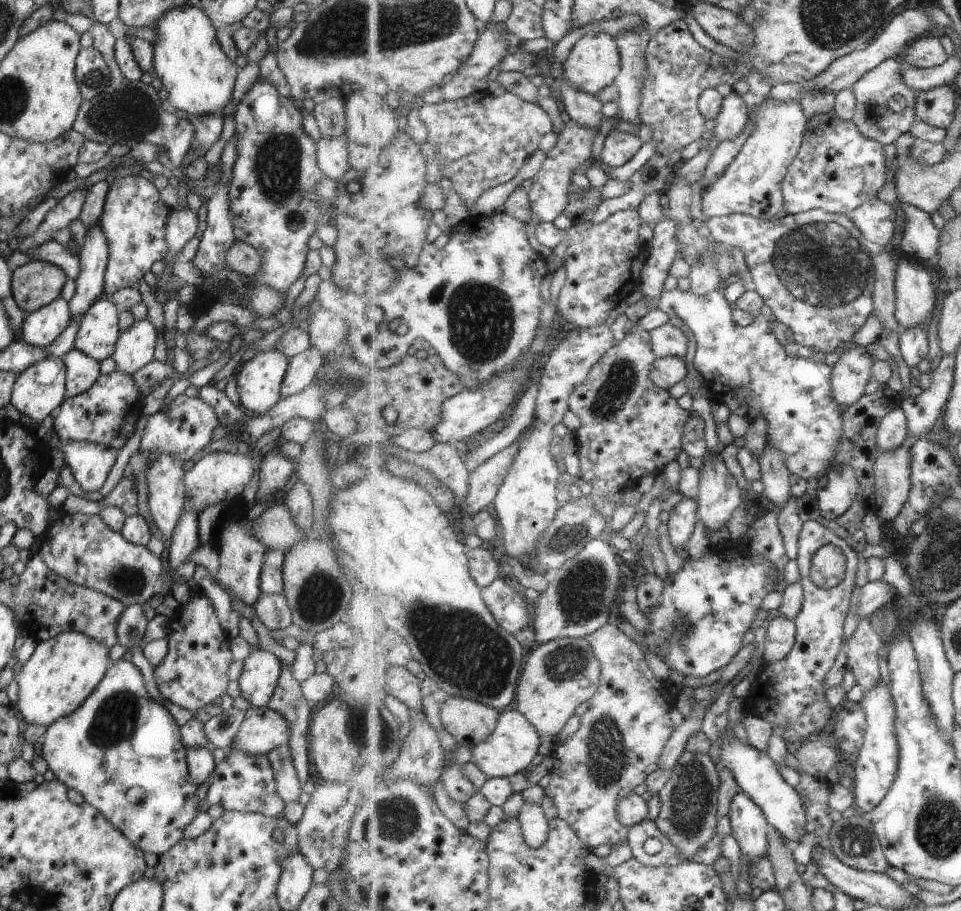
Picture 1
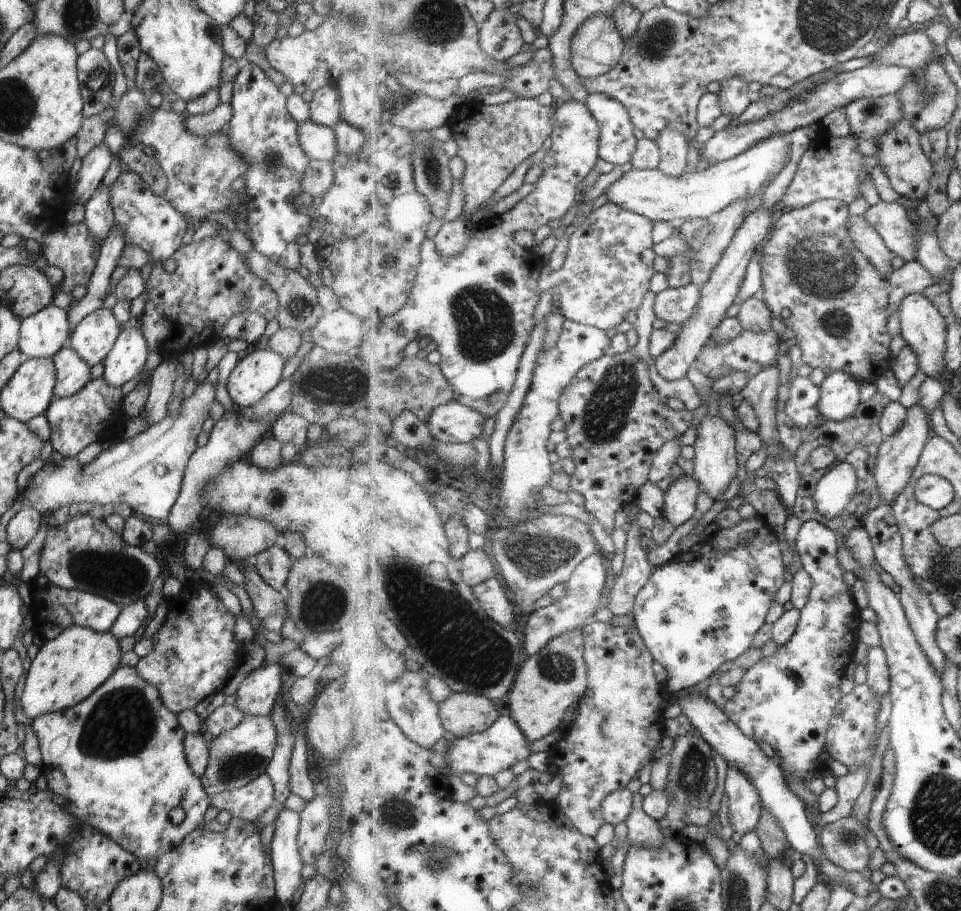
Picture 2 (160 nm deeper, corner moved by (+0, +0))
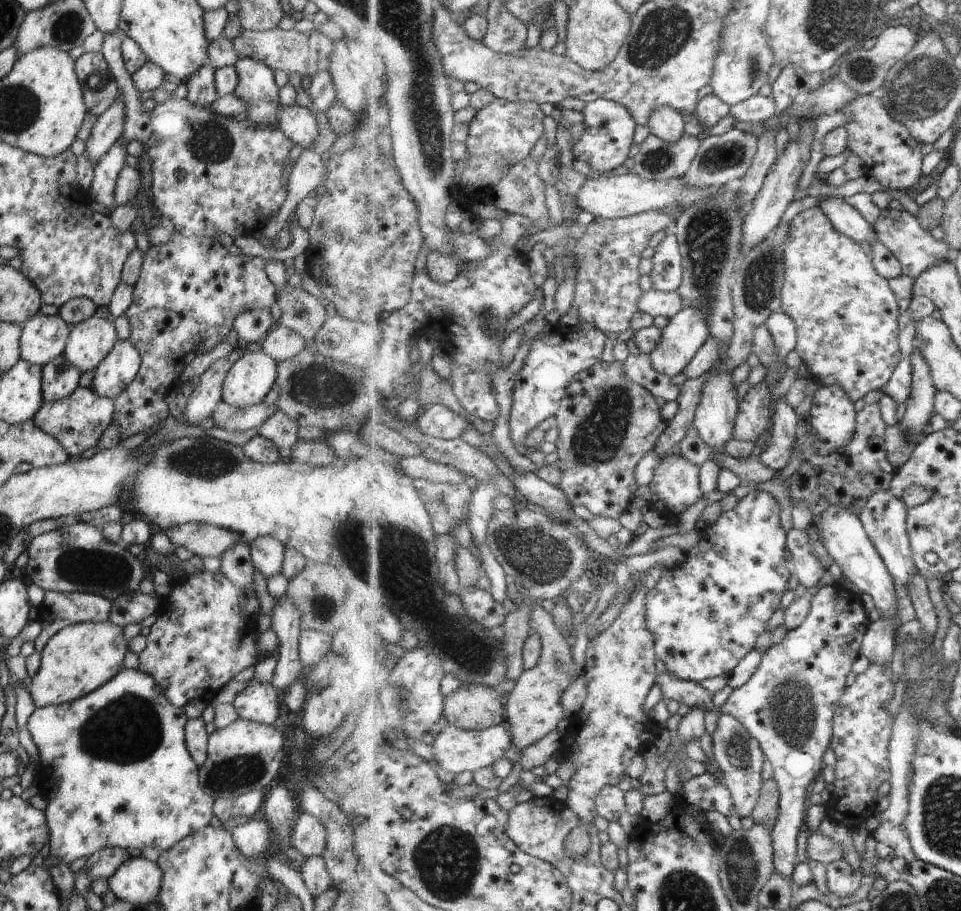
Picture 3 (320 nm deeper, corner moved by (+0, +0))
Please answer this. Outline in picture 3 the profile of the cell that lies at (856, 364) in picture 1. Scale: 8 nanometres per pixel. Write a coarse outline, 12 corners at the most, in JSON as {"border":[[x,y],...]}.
{"border":[[819,387],[808,415],[826,457],[858,426],[842,387]]}

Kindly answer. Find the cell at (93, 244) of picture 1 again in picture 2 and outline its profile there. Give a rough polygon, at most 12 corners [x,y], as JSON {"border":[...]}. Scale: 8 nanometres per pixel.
{"border":[[111,186],[84,204],[84,224],[100,244],[114,223]]}

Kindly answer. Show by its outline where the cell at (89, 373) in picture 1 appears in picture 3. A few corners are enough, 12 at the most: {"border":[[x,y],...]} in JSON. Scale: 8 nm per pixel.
{"border":[[63,354],[42,366],[42,402],[66,397],[81,373]]}

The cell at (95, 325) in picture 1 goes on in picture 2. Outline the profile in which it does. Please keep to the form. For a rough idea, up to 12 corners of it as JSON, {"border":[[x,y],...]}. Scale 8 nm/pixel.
{"border":[[93,309],[66,346],[91,367],[102,362],[121,327],[109,309]]}

